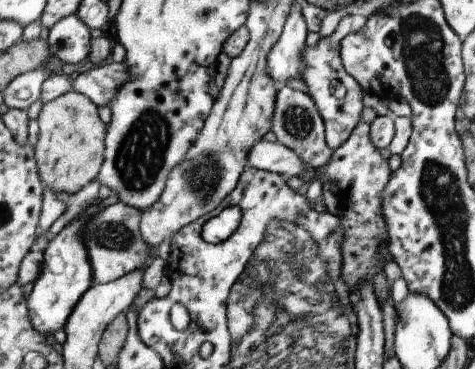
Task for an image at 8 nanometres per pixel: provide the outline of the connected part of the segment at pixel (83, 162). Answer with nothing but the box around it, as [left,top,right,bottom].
[35,88,108,197]

